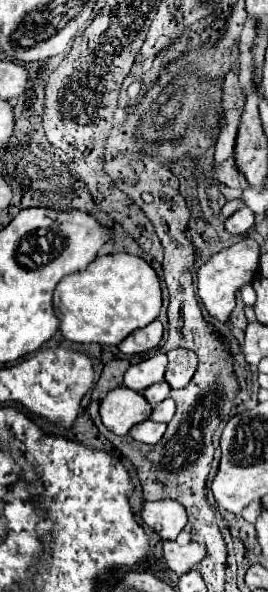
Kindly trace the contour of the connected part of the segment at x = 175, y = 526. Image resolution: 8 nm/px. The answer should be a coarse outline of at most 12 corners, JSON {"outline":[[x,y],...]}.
{"outline":[[179,501],[143,505],[143,521],[161,535],[177,539],[187,525]]}

